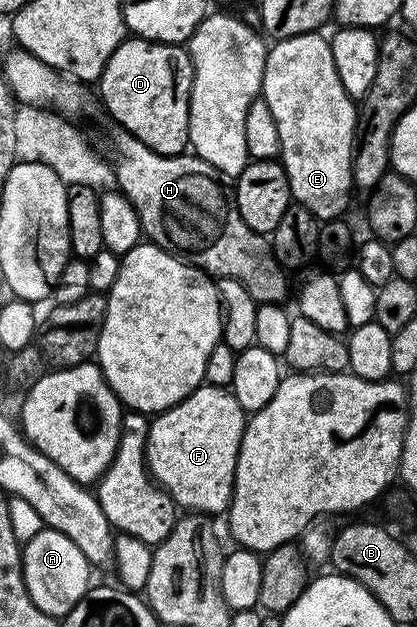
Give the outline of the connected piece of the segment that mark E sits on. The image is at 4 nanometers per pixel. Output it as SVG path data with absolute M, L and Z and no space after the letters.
M314 33L276 40L265 52L260 94L267 109L271 109L271 117L275 117L275 129L279 129L279 162L287 173L293 199L307 208L319 221L344 216L349 194L354 194L351 153L359 110L355 100L343 89L343 81L339 81L339 73L331 57L329 39L323 36L324 34Z

